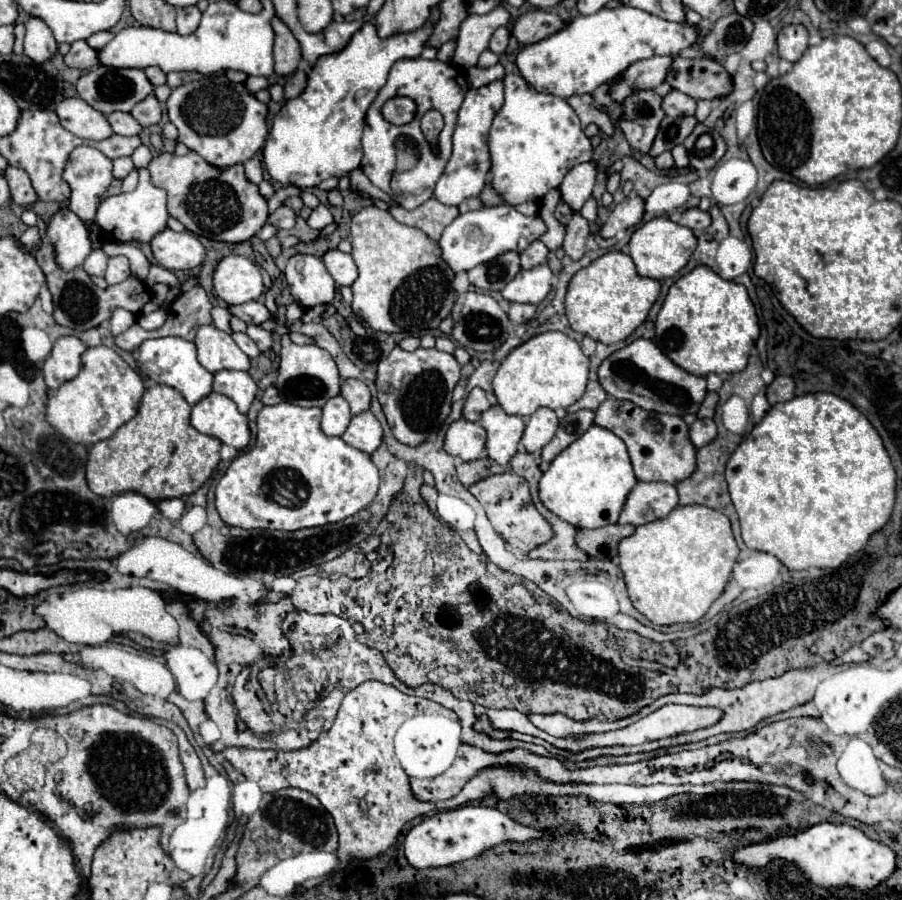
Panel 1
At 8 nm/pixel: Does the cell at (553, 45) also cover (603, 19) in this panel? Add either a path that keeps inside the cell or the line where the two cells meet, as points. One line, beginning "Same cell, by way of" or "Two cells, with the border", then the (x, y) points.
Same cell, by way of (578, 42)

